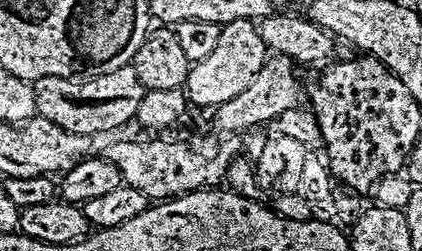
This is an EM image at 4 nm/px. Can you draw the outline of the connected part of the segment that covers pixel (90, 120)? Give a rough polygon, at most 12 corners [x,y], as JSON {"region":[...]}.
{"region":[[132,65],[32,85],[37,117],[103,136],[133,123],[144,93]]}

